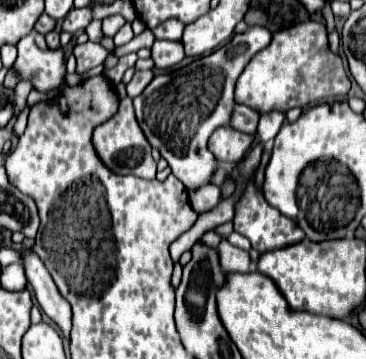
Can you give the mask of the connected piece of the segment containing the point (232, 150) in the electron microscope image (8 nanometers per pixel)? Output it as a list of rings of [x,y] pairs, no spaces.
[[[221,126],[217,128],[209,142],[207,148],[209,152],[219,160],[219,162],[241,162],[251,146],[251,136],[241,134],[239,130],[233,130],[231,126]]]

